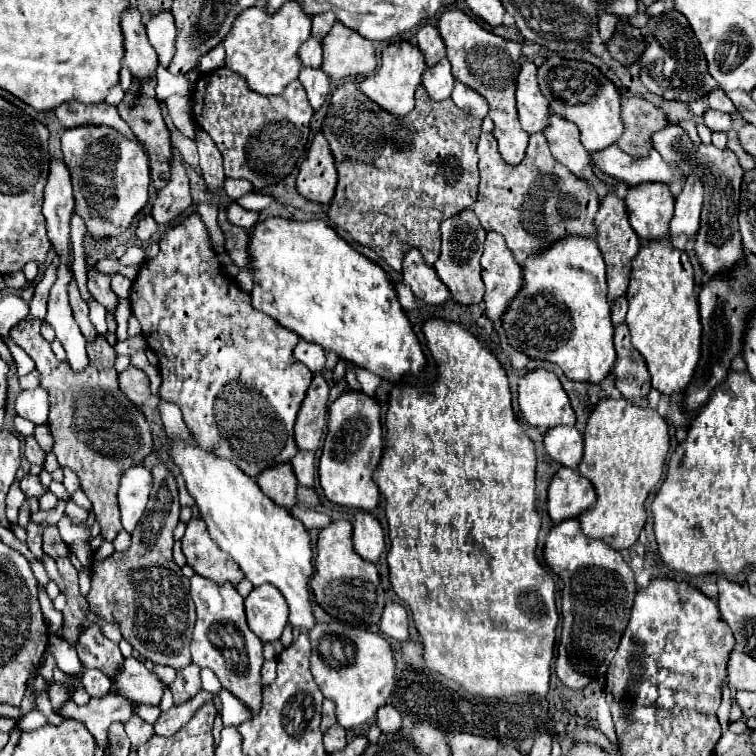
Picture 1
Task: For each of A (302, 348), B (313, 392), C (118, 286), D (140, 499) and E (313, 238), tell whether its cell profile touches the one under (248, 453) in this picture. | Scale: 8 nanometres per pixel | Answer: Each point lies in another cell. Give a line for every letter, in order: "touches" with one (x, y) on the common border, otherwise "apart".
A: touches (298, 359)
B: touches (298, 411)
C: touches (129, 290)
D: apart
E: touches (272, 317)

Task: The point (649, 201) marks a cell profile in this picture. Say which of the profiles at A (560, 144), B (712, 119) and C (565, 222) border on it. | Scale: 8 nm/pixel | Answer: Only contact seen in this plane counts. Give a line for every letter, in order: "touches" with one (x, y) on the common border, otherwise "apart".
A: apart
B: apart
C: apart

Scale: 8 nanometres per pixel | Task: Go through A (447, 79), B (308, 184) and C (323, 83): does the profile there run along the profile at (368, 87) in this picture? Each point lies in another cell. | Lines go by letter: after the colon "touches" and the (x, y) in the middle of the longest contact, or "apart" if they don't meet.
A: touches (421, 75)
B: apart
C: apart

